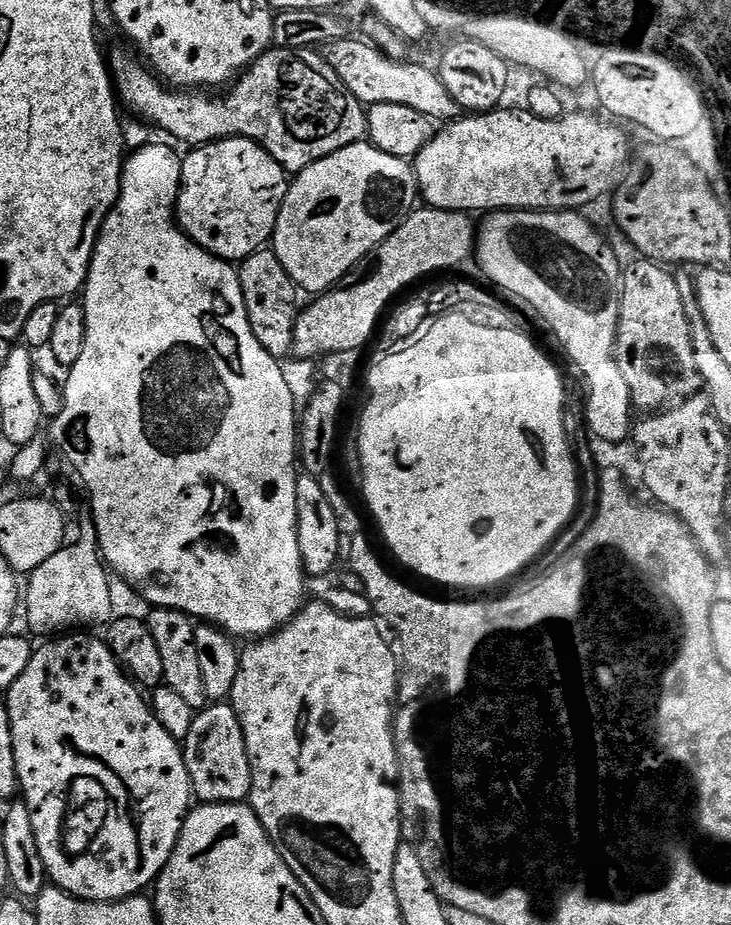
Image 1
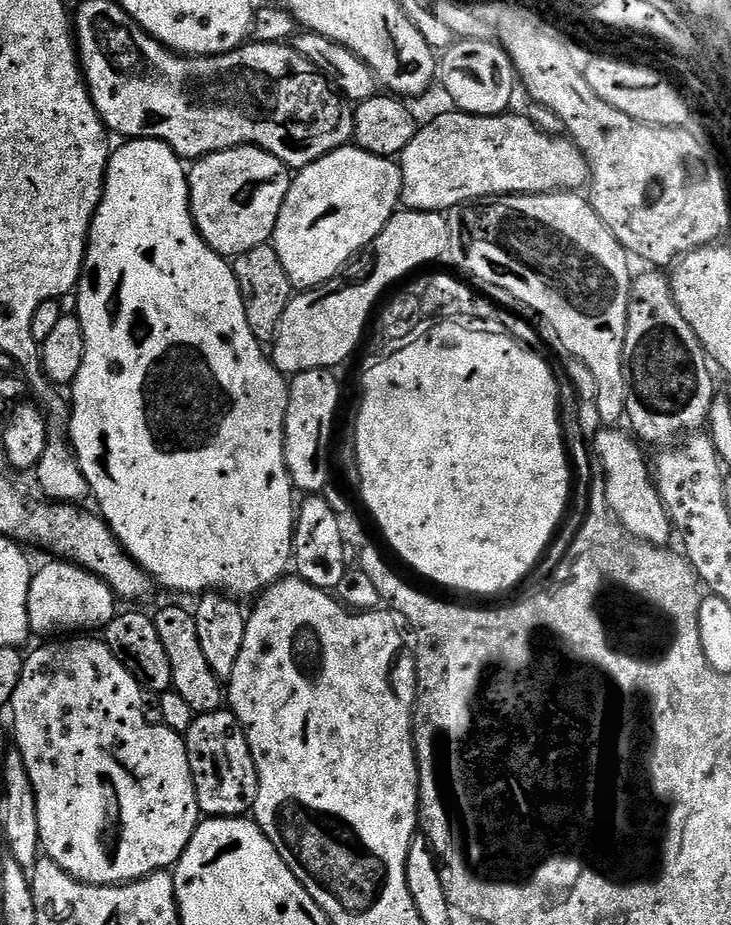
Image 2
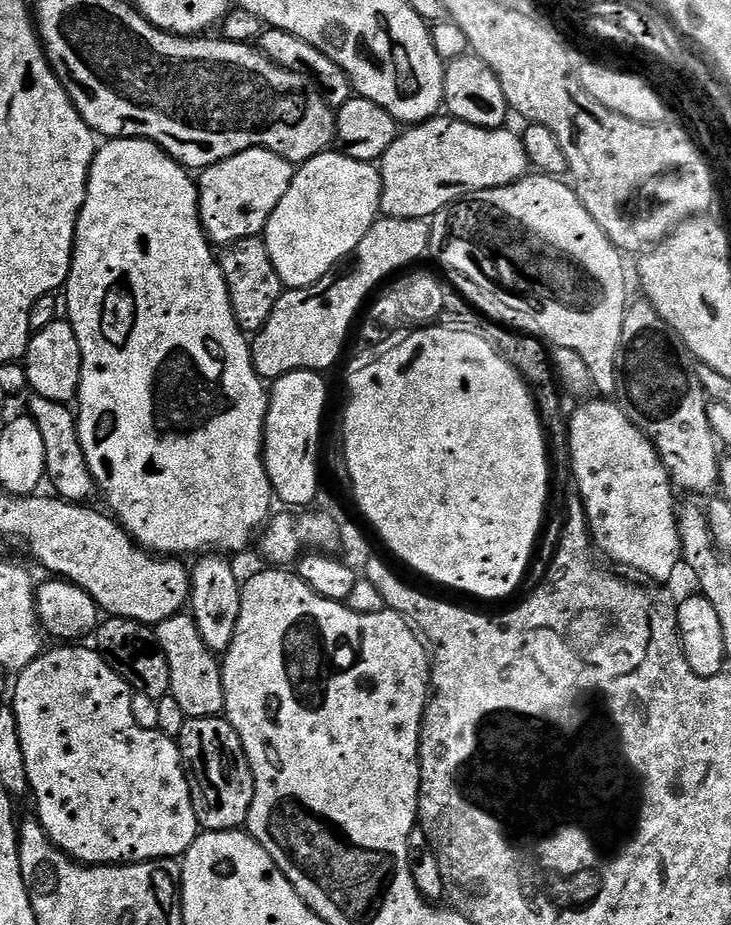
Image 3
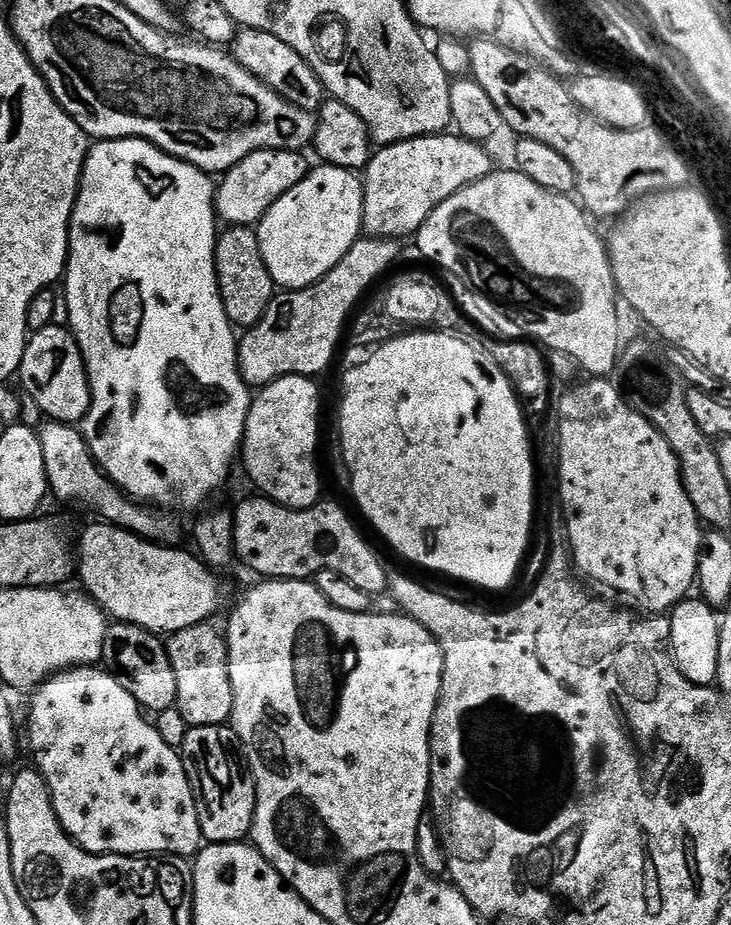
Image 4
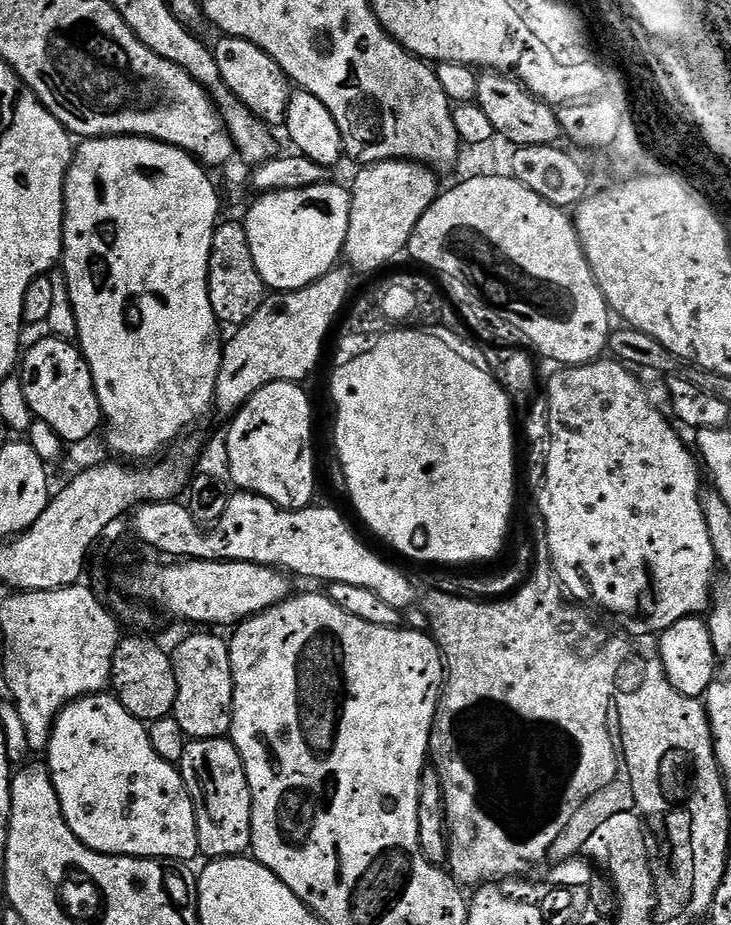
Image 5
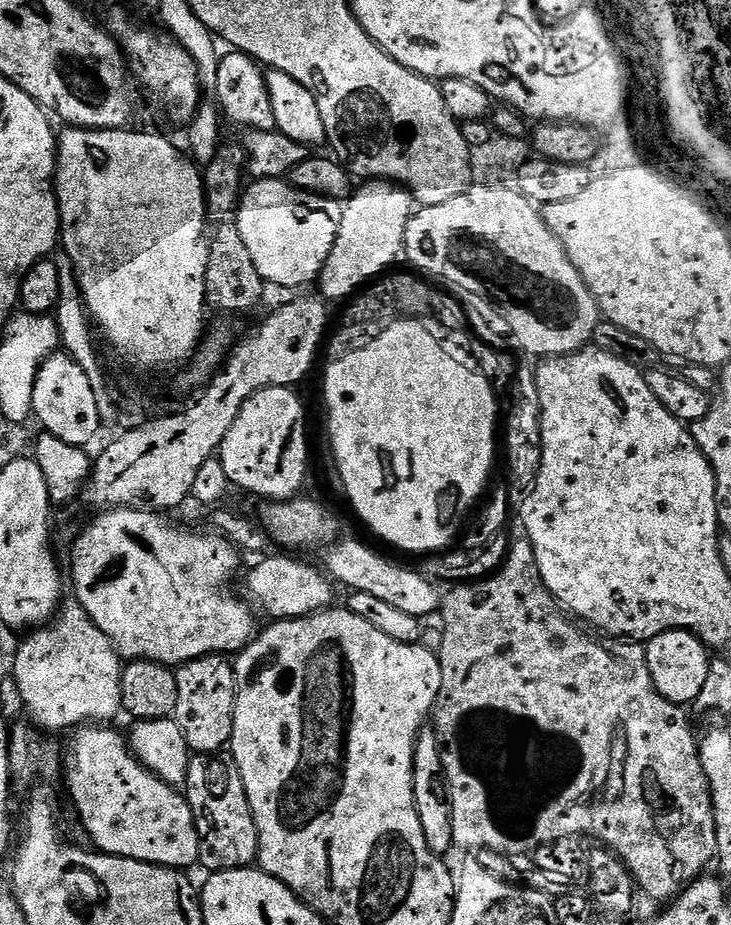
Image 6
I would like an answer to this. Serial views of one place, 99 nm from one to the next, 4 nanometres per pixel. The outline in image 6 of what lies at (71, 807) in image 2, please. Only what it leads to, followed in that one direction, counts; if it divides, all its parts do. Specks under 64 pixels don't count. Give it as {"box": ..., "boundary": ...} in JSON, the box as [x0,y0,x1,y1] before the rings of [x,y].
{"box":[66,726,200,870],"boundary":[[[80,726],[71,733],[72,741],[68,744],[68,764],[66,760],[66,776],[68,772],[68,796],[72,799],[72,804],[76,807],[76,812],[80,815],[80,824],[88,831],[88,836],[93,840],[95,847],[101,852],[106,852],[110,856],[121,856],[131,860],[141,860],[147,864],[160,864],[164,868],[179,868],[189,870],[196,868],[200,863],[200,839],[198,830],[194,826],[194,814],[188,805],[188,797],[183,791],[177,790],[173,785],[161,780],[159,776],[154,775],[149,768],[145,768],[139,760],[136,759],[132,749],[128,746],[125,733],[115,732],[112,726]]]}

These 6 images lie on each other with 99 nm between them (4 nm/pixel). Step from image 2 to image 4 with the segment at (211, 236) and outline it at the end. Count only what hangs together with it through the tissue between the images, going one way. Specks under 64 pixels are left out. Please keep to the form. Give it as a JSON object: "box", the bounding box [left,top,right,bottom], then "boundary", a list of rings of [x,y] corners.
{"box":[216,149,310,226],"boundary":[[[264,149],[250,154],[238,163],[221,179],[222,184],[217,187],[216,209],[221,221],[230,226],[252,226],[259,223],[265,211],[270,208],[286,192],[305,179],[310,171],[305,153],[294,151],[282,151],[280,149]]]}

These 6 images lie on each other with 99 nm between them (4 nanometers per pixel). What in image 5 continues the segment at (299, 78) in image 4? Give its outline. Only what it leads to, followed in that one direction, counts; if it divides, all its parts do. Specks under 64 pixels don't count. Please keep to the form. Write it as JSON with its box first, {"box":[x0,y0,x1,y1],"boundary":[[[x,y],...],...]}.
{"box":[214,35,294,126],"boundary":[[[221,35],[220,41],[214,44],[218,70],[222,70],[222,82],[252,113],[259,116],[269,126],[283,125],[288,115],[288,103],[294,88],[288,76],[262,46],[246,38]]]}

